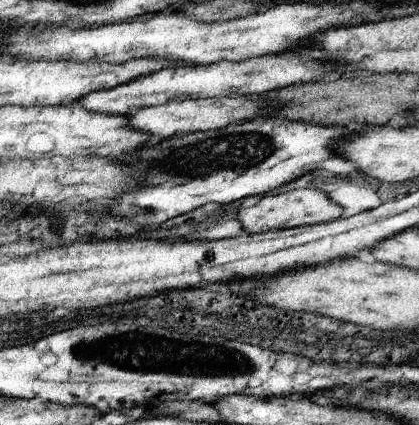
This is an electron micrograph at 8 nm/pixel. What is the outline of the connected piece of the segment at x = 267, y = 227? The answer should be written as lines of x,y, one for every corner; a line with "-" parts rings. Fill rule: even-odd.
301,188
279,195
263,195
255,205
242,208
238,213
241,225
248,234
260,234
273,230
286,230
299,226
312,226
322,224
340,218
343,215
343,207
332,201
325,191
313,188

